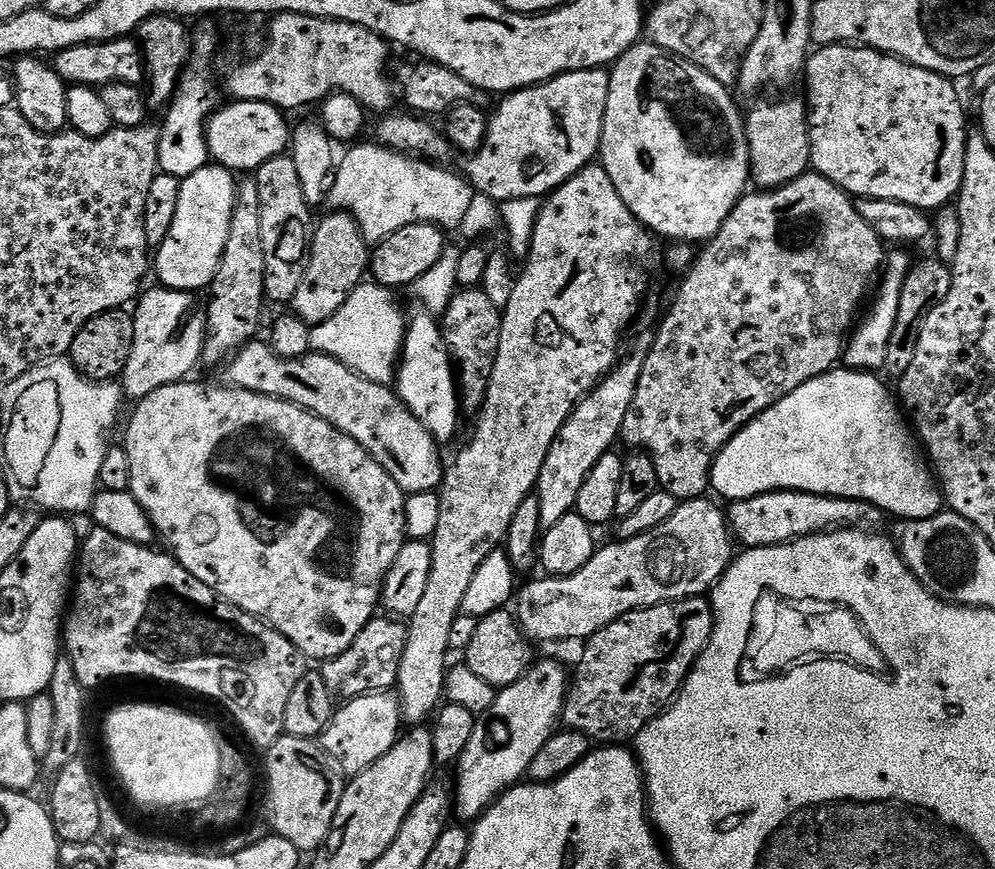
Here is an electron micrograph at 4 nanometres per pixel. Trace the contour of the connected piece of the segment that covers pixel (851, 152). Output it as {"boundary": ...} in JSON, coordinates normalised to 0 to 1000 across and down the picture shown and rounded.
{"boundary":[[[830,51],[821,54],[810,70],[810,89],[812,87],[812,158],[816,174],[815,192],[824,203],[841,212],[847,221],[857,228],[871,228],[874,230],[897,230],[911,232],[911,237],[919,237],[930,242],[944,242],[956,236],[965,224],[967,214],[967,196],[971,182],[971,163],[975,155],[973,143],[969,139],[969,120],[961,107],[961,101],[952,87],[944,87],[930,78],[913,74],[904,69],[902,64],[894,64],[891,60],[879,60],[877,55],[870,55],[858,51]]]}

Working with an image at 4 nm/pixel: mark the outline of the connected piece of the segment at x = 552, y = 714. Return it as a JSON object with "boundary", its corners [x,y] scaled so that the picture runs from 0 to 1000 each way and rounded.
{"boundary":[[[540,758],[521,785],[499,795],[496,812],[479,827],[476,846],[456,884],[456,934],[459,940],[462,938],[471,946],[481,944],[506,911],[531,893],[537,868],[549,858],[564,832],[572,786],[572,770],[567,770],[559,759]]]}

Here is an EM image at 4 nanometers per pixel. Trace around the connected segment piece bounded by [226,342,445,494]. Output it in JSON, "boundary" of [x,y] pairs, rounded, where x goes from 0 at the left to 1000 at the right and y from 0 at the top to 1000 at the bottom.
{"boundary":[[[257,395],[246,396],[228,415],[228,441],[232,445],[290,460],[332,486],[332,490],[356,504],[364,518],[372,521],[407,568],[441,563],[447,535],[442,534],[440,509],[391,443],[370,437],[323,405],[288,414],[275,407],[272,395]]]}

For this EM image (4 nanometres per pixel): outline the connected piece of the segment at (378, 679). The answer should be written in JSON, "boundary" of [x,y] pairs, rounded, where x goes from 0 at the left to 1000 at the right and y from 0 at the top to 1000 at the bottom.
{"boundary":[[[379,708],[356,734],[352,748],[334,759],[325,761],[326,784],[339,807],[349,808],[373,796],[390,796],[397,793],[400,766],[404,766],[404,748],[408,746],[409,722],[401,712]]]}

